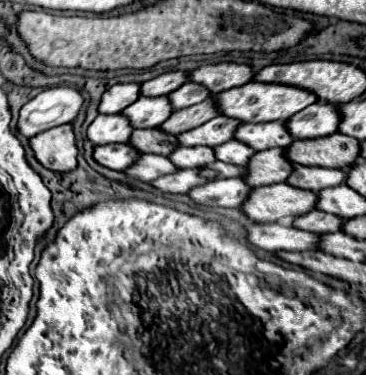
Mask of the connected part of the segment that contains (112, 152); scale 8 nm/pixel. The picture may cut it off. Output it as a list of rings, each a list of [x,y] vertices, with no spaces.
[[[109,144],[109,146],[95,146],[93,158],[97,164],[101,164],[105,168],[123,172],[131,166],[131,162],[135,162],[139,158],[139,154],[131,152],[131,148],[127,148],[127,144]]]

